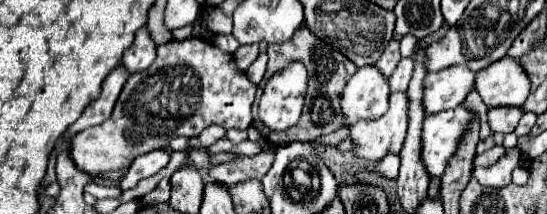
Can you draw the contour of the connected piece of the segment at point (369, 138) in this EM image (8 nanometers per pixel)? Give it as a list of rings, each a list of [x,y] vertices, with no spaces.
[[[391,94],[389,110],[375,122],[357,122],[349,130],[355,144],[353,156],[361,160],[381,160],[387,154],[399,154],[407,132],[407,94]]]

